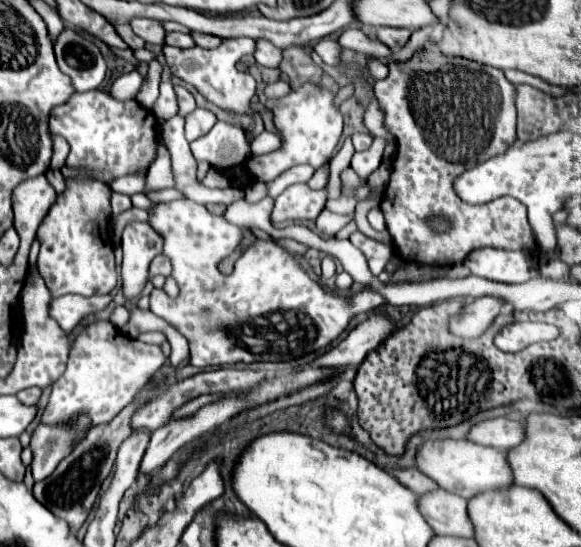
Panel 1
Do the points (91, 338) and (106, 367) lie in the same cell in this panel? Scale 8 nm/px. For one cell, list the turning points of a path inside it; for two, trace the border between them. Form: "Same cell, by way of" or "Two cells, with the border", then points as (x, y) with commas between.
Same cell, by way of (103, 350)

